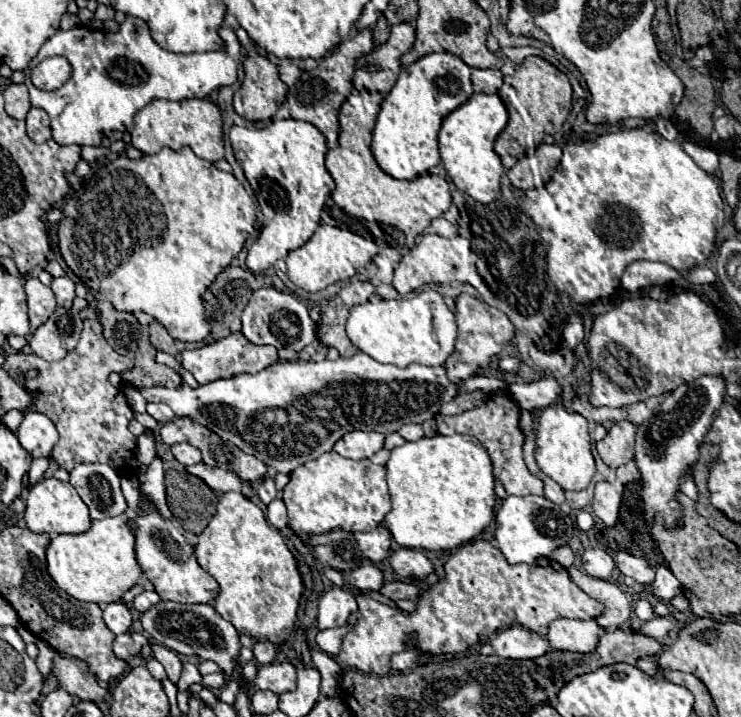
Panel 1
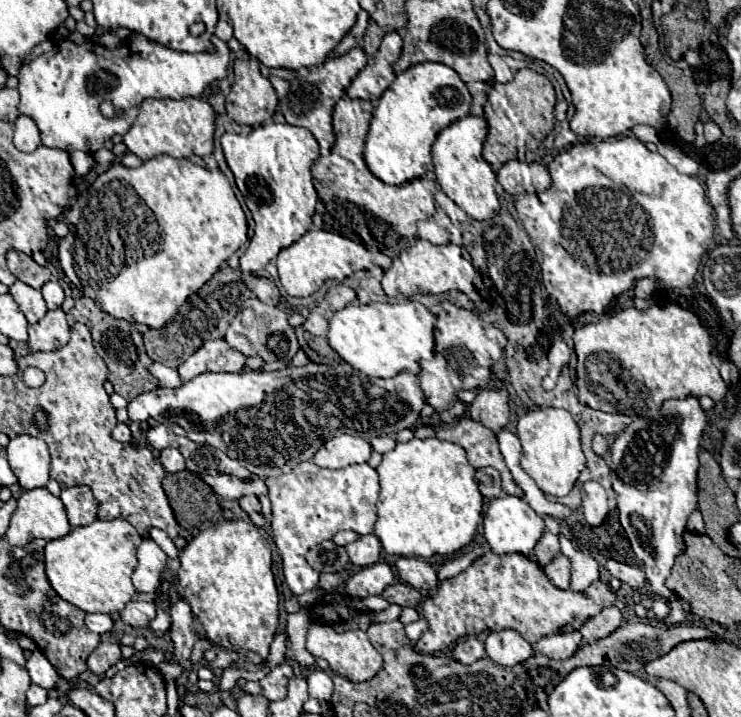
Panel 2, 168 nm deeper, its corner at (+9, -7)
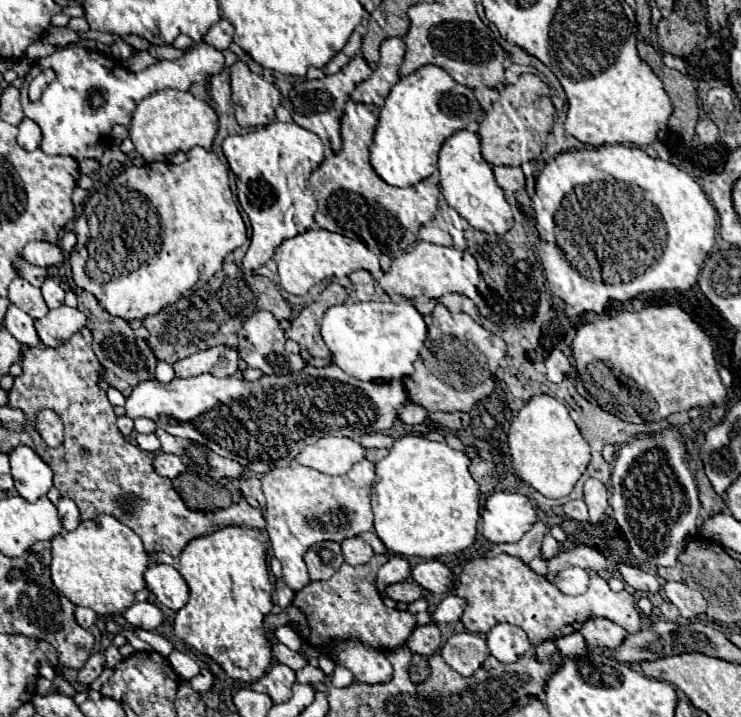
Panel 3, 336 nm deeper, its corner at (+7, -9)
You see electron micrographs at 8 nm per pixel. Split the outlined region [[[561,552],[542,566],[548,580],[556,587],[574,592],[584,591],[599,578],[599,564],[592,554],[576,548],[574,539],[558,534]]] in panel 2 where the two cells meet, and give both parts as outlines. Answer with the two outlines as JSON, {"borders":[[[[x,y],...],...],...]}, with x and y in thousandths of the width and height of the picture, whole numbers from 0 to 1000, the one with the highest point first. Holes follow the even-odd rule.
{"borders":[[[[753,745],[757,770],[769,778],[771,799],[767,823],[775,826],[788,824],[798,813],[808,806],[808,787],[799,773],[777,764],[775,752],[769,753]]],[[[756,770],[742,785],[731,789],[731,795],[737,799],[740,809],[750,819],[767,823],[771,799],[771,784],[767,775]]]]}

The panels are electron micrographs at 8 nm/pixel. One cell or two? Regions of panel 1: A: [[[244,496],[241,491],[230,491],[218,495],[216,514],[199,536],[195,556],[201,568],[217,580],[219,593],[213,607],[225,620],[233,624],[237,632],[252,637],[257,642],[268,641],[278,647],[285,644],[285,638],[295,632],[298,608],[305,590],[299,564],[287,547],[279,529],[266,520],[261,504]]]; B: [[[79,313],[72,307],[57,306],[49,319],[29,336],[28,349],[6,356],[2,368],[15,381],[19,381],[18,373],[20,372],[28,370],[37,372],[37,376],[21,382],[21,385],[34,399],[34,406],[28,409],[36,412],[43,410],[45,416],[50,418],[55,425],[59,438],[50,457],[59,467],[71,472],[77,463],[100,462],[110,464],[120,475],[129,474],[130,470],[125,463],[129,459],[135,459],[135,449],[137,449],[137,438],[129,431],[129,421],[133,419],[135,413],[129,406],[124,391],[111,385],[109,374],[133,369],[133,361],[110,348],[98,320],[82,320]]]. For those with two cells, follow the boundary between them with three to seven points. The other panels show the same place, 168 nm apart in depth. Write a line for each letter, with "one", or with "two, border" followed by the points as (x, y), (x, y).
A: one
B: two, border (84, 320), (76, 345), (60, 359), (43, 359), (32, 350), (27, 349)

